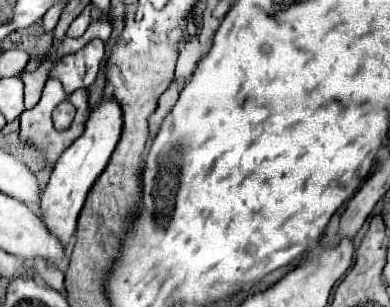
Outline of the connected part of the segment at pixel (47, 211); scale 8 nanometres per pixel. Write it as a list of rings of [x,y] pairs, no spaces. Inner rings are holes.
[[[113,97],[103,99],[85,121],[85,131],[71,143],[71,147],[55,163],[51,179],[43,191],[41,217],[49,227],[49,231],[55,233],[63,245],[67,245],[67,239],[75,231],[79,211],[83,209],[83,203],[87,199],[87,191],[91,191],[95,179],[103,173],[103,167],[107,167],[119,143],[121,127],[123,127],[123,115],[119,103]]]

